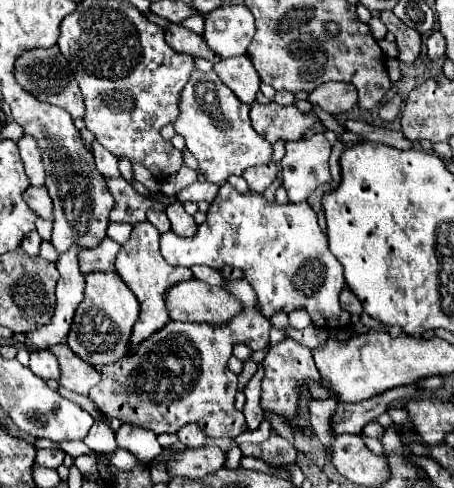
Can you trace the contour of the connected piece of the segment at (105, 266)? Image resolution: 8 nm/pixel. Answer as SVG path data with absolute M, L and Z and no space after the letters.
M106 237L96 249L84 249L82 253L78 253L80 271L84 275L92 271L114 271L114 259L118 251L120 251L120 245L110 237Z

